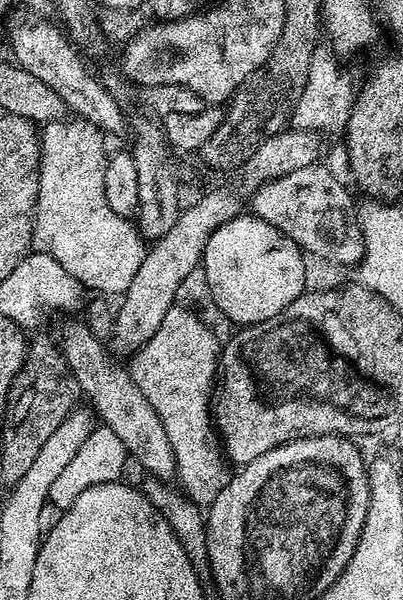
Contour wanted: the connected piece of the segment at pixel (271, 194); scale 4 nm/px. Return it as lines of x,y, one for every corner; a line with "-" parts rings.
314,164
307,168
295,168
295,172
287,172
287,176
279,176
267,184
260,186
251,199
252,213
262,218
267,224
279,228
306,255
314,254
317,258
326,258
329,262
360,263
363,243
356,229
349,230
349,194
345,186
322,164

